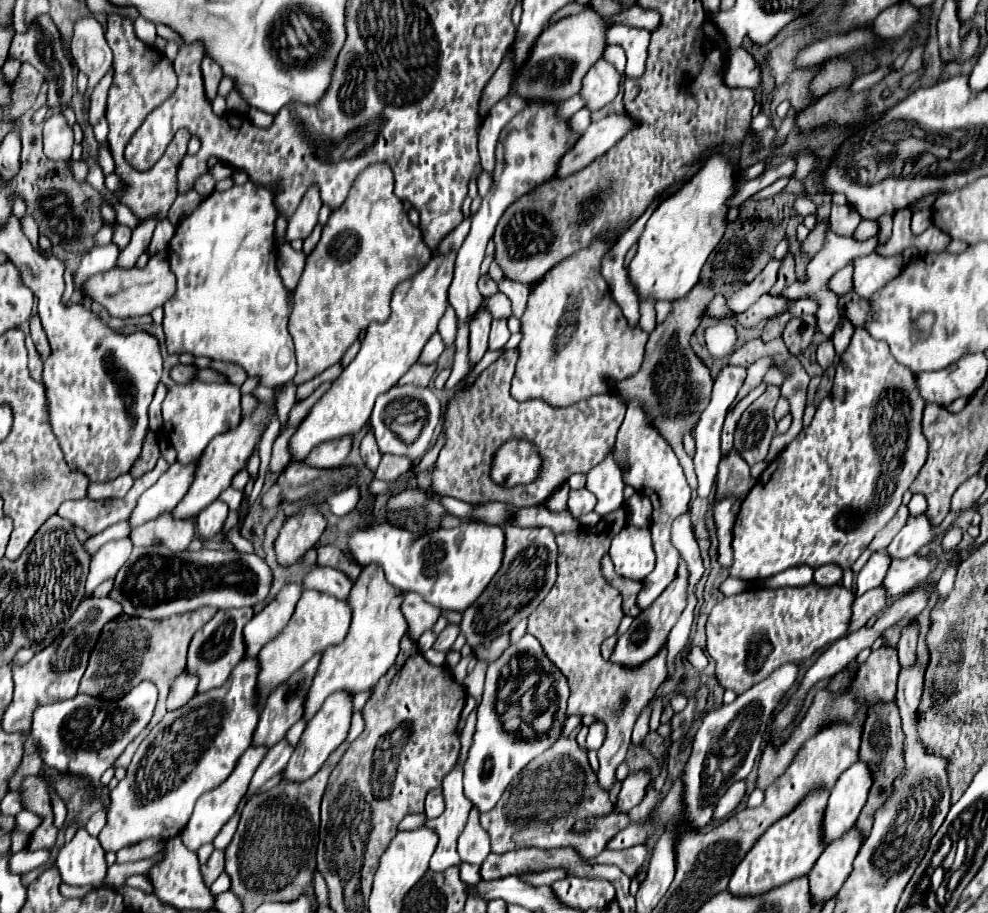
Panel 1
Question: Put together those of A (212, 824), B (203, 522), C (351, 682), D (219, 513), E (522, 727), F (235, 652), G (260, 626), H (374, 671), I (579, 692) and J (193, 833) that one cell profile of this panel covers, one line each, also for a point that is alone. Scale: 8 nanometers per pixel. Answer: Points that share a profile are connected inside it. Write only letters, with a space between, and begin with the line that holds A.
A J
B D
C H
E
F
G
I

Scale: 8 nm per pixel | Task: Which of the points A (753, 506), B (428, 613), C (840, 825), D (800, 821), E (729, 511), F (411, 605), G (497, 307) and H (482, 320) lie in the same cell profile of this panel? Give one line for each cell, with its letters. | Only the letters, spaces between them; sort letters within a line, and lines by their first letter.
A
B F
C
D
E
G
H

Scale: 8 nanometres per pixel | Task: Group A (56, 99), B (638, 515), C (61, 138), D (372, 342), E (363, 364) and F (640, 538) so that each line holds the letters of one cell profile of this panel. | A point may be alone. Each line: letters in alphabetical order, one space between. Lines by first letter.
A
B
C
D E
F

